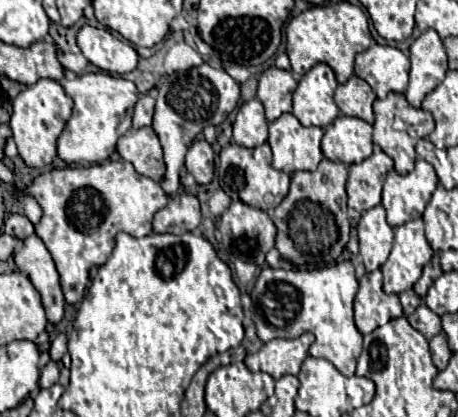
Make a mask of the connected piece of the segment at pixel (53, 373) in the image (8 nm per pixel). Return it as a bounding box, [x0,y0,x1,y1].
[39,361,59,389]

